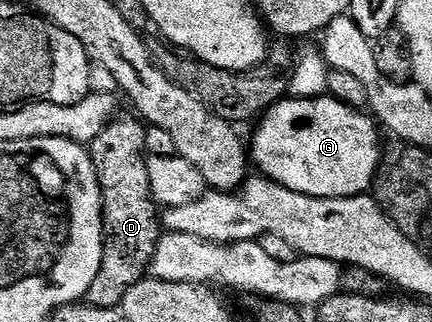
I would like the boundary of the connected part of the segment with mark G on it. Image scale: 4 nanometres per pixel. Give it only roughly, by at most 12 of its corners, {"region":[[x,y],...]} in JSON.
{"region":[[331,97],[260,115],[250,159],[294,193],[371,188],[382,131]]}

